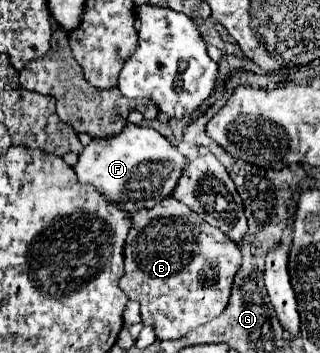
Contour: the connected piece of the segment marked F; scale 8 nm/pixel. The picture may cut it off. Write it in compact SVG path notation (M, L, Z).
M138 125L124 127L122 133L114 135L112 139L94 139L88 147L84 147L84 151L80 153L78 165L74 167L80 183L94 185L110 203L120 205L128 213L154 207L162 199L170 197L172 191L176 189L178 179L184 169L186 169L186 157L166 137L162 137L152 127L138 127Z

